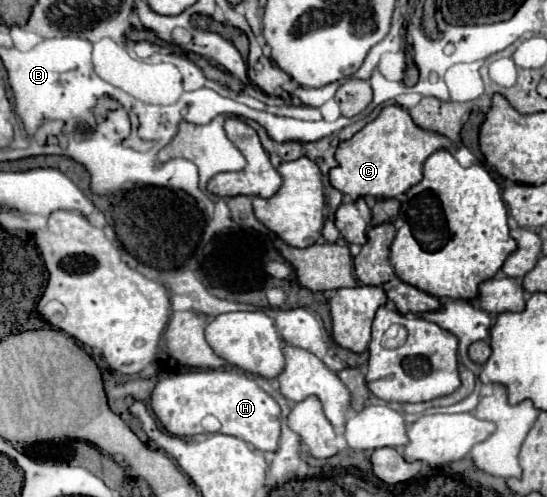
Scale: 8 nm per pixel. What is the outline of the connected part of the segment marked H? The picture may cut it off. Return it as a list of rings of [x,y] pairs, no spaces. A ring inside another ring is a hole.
[[[198,370],[198,372],[184,372],[166,375],[158,380],[152,400],[150,400],[152,412],[160,420],[160,424],[166,428],[168,434],[172,436],[196,436],[196,434],[208,434],[204,428],[204,422],[208,416],[214,416],[220,424],[220,434],[236,436],[248,444],[252,444],[256,450],[262,452],[274,452],[278,448],[278,438],[280,438],[280,406],[278,402],[266,394],[252,378],[248,378],[242,372],[234,370]]]

